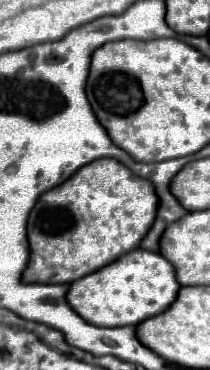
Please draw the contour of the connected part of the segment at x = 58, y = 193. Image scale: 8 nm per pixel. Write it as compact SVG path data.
M105 157L83 165L83 169L79 169L79 173L73 173L67 181L63 181L63 185L57 185L55 189L43 193L37 199L35 207L31 209L27 223L31 257L21 279L39 283L37 279L29 279L29 277L41 277L45 279L45 283L69 285L101 269L103 265L139 247L141 239L147 235L147 229L155 221L155 205L157 205L157 197L151 181L137 177L123 163Z

